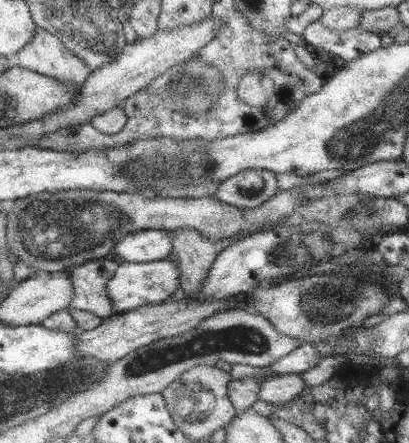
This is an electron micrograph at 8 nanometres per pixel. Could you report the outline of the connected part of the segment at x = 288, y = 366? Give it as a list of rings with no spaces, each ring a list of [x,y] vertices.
[[[303,343],[297,350],[294,350],[292,354],[285,355],[284,358],[279,359],[276,363],[273,363],[268,368],[270,372],[265,377],[258,376],[262,381],[270,376],[282,374],[301,374],[304,371],[310,371],[314,369],[320,361],[320,351],[316,349],[316,344]]]

